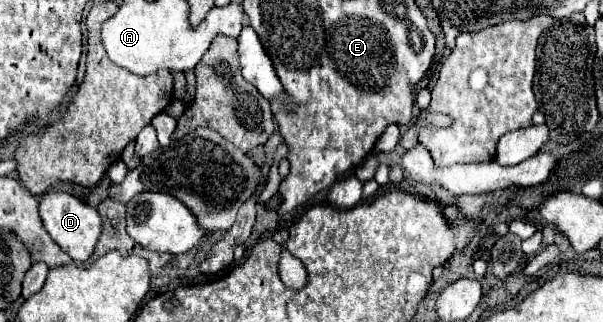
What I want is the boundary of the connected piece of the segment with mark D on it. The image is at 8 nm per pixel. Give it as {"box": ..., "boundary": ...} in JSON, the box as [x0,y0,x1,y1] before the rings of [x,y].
{"box":[40,191,102,263],"boundary":[[[48,191],[40,201],[40,217],[42,217],[46,231],[62,247],[62,251],[66,251],[78,263],[88,261],[88,257],[92,255],[92,251],[98,243],[98,237],[102,233],[102,219],[100,219],[98,209],[90,209],[88,203],[80,201],[78,197],[74,197],[70,193]]]}

